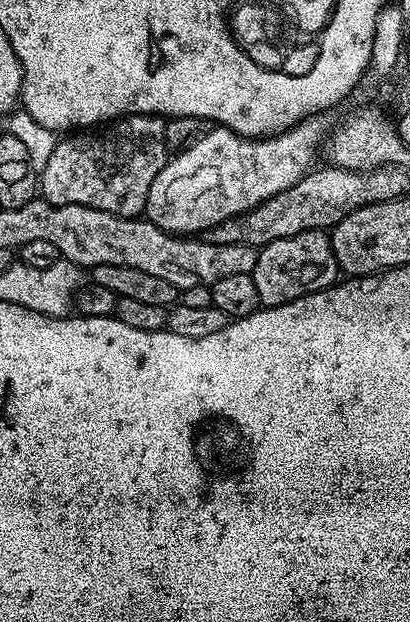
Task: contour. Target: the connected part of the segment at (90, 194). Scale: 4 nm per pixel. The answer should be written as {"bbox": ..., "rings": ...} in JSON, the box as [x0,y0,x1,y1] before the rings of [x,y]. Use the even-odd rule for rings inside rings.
{"bbox":[39,113,166,218],"rings":[[[133,113],[130,117],[119,117],[108,127],[96,131],[77,131],[60,138],[51,151],[51,159],[39,171],[39,193],[51,205],[82,205],[99,211],[114,213],[116,217],[140,218],[145,212],[147,195],[155,175],[165,165],[166,118],[152,117],[150,113]]]}

